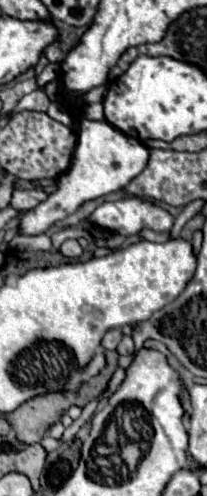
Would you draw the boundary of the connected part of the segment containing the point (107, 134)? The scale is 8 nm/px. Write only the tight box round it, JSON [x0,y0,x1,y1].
[20,119,148,235]

